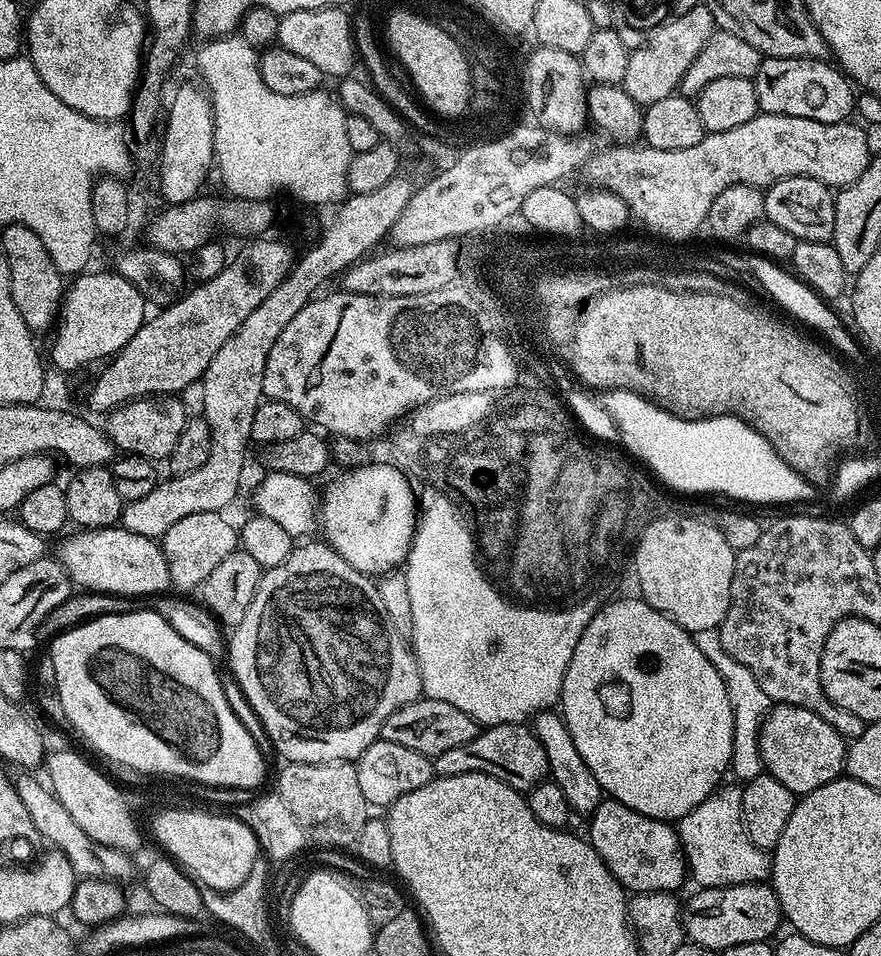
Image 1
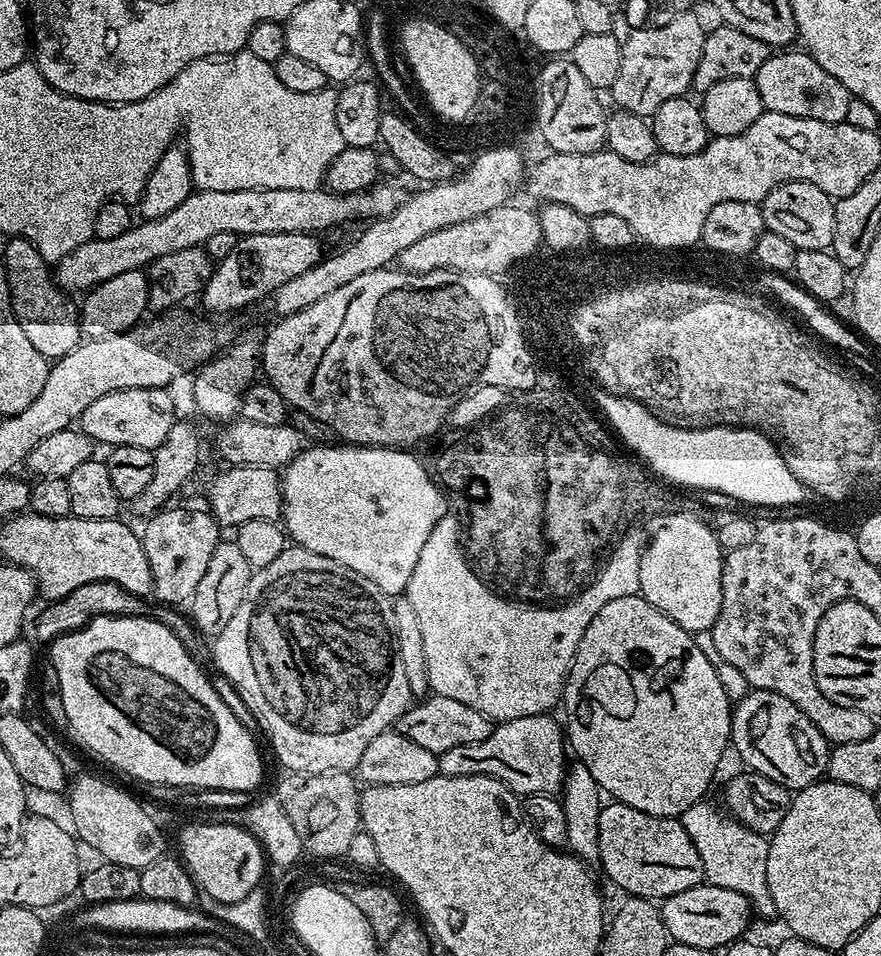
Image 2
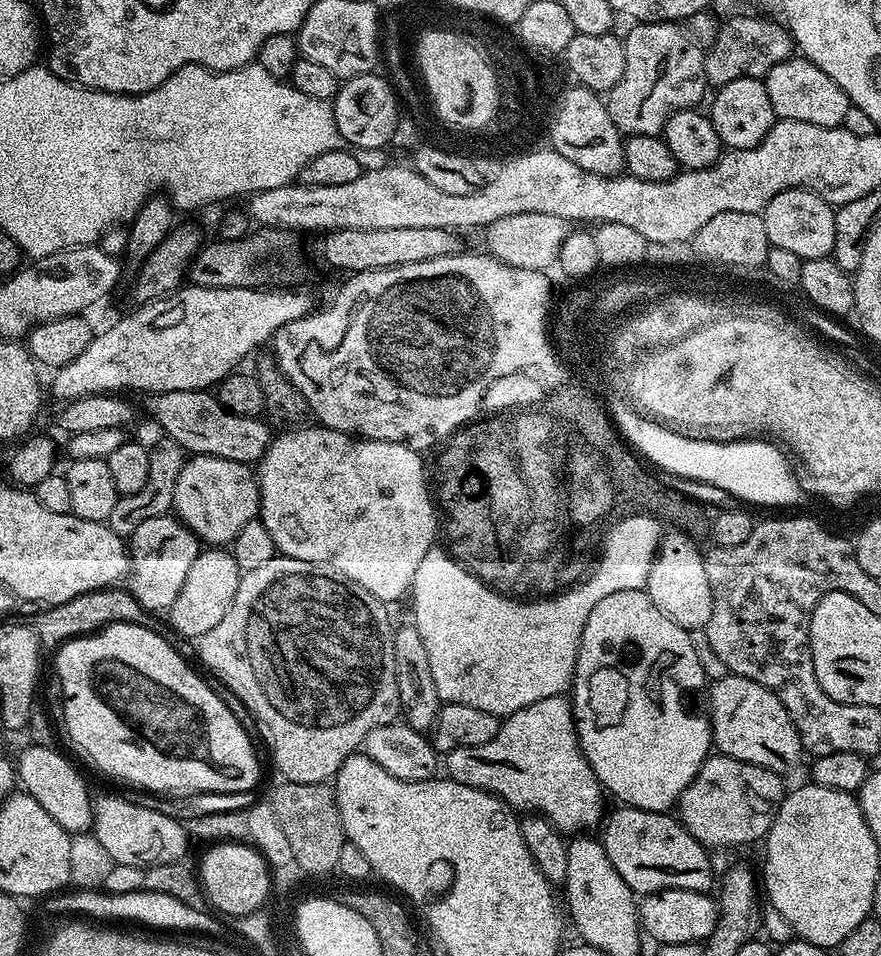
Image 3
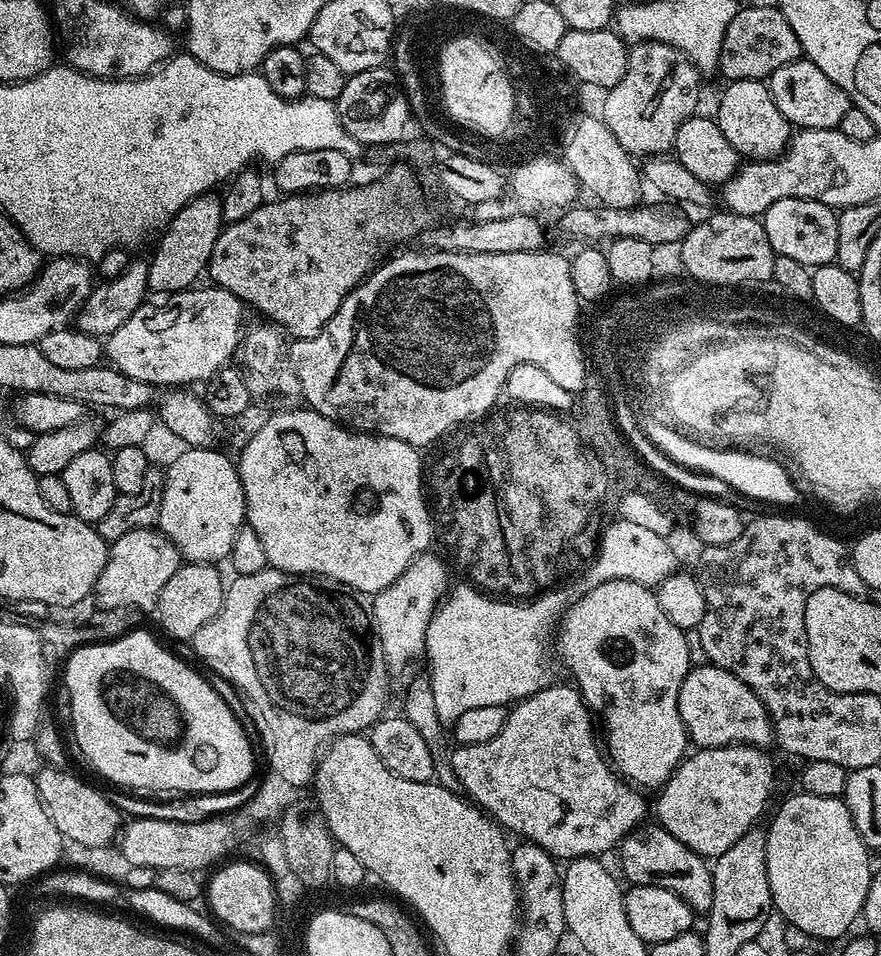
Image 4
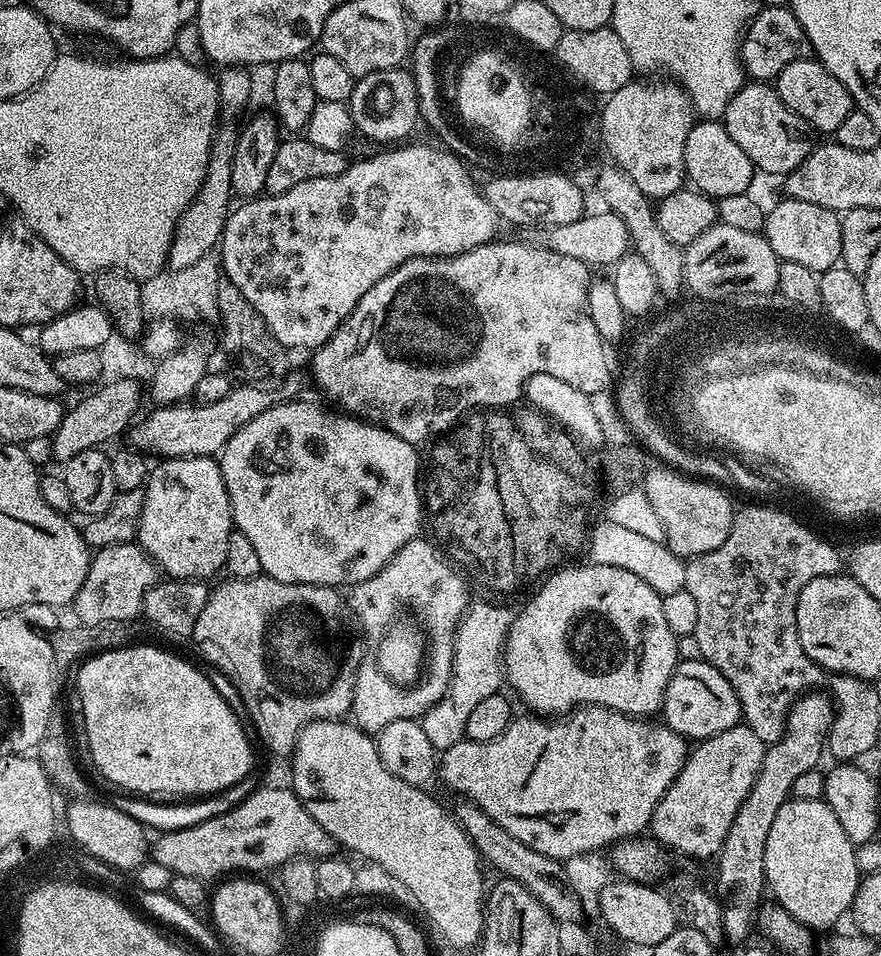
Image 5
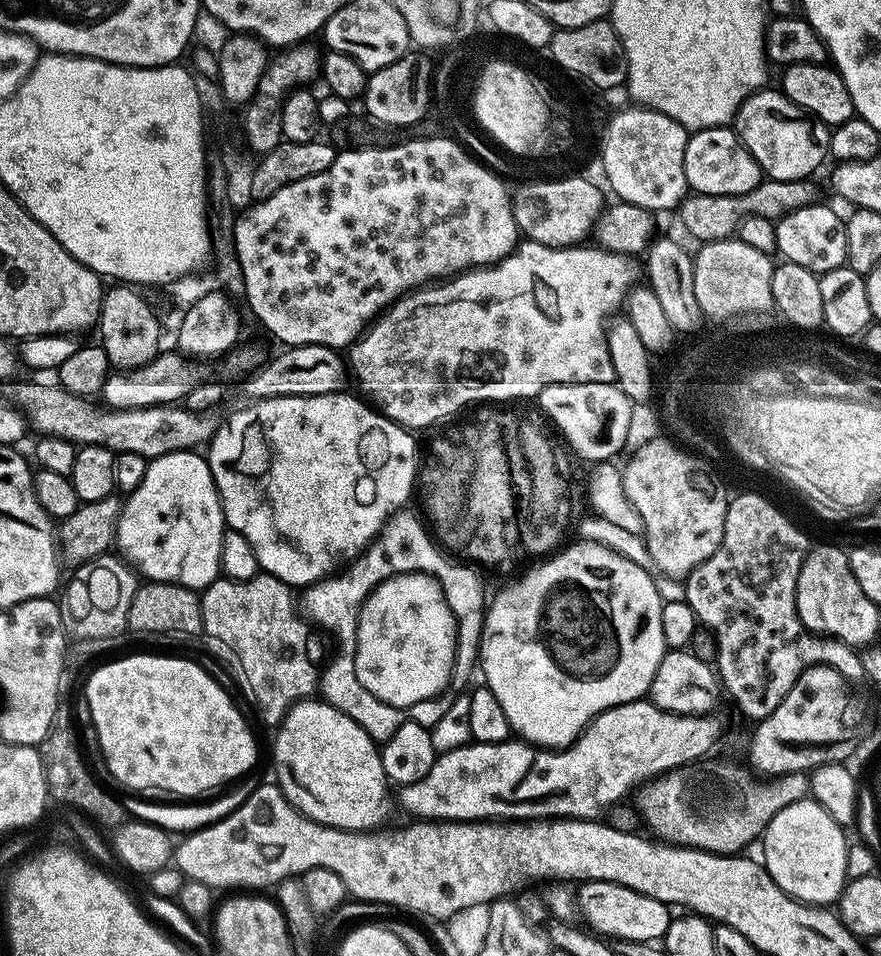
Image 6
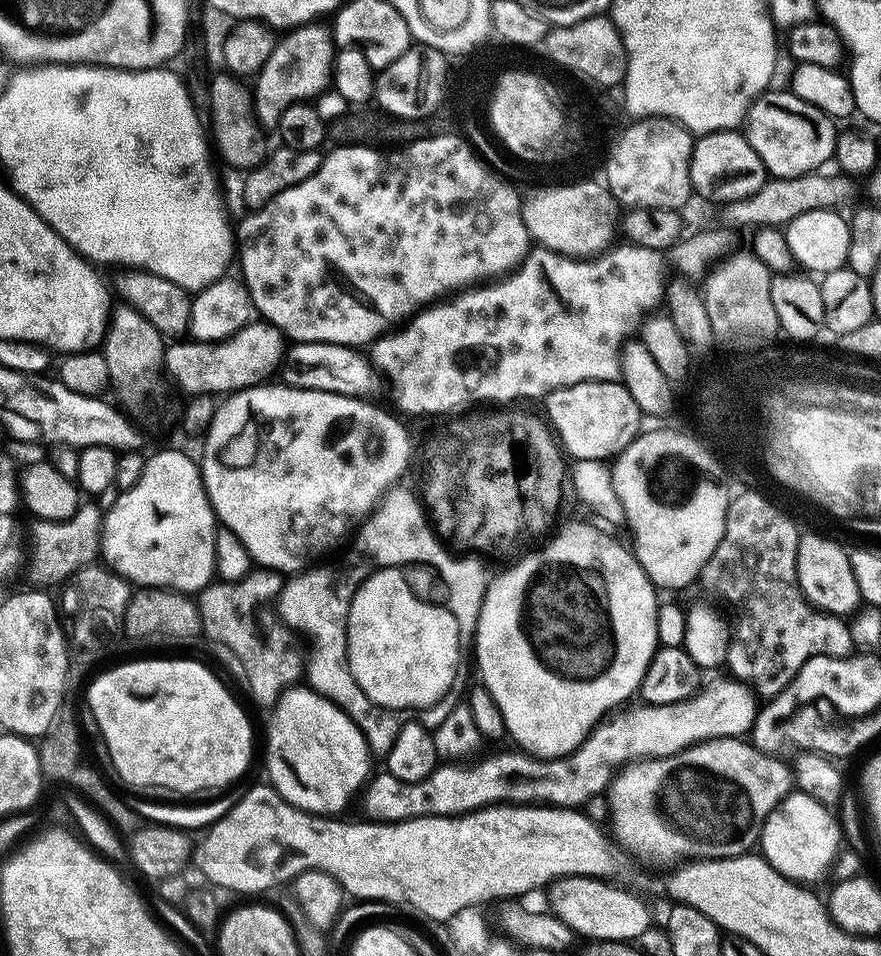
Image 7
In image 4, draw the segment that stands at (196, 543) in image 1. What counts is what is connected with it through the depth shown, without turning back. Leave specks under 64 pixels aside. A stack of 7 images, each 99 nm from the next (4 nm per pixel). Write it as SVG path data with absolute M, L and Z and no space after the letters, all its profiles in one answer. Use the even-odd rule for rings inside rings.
M155 527L130 530L130 534L122 534L122 538L109 543L106 566L102 566L102 574L98 574L98 582L94 589L97 609L114 611L116 608L127 608L140 614L151 613L158 602L158 594L162 594L162 586L166 586L166 582L174 575L174 570L180 568L181 563L182 557L174 542L170 542L170 538L166 538L163 532Z

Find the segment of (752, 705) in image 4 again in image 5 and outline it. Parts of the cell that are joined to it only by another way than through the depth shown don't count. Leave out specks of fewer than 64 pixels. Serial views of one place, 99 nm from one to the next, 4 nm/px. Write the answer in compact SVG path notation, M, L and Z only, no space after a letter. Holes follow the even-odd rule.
M703 658L680 660L666 686L662 720L679 736L699 742L708 736L722 734L722 730L730 730L734 725L741 723L738 694L734 686L726 682L724 675L714 666L707 664Z

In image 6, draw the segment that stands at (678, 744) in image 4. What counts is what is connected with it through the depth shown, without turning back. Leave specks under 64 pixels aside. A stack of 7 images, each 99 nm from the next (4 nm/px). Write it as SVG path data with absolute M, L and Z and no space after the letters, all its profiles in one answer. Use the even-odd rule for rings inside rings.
M584 544L584 548L571 548L564 556L553 558L552 564L537 566L536 570L515 581L513 587L507 587L496 599L491 614L484 614L484 638L480 641L478 664L484 667L483 683L503 704L507 718L517 737L529 743L549 750L559 750L568 747L599 712L613 708L619 704L629 704L635 700L643 700L651 693L654 674L658 674L658 666L666 651L664 634L662 632L662 606L660 589L656 587L655 579L642 566L630 562L622 554L610 550L606 546L596 548L596 544Z

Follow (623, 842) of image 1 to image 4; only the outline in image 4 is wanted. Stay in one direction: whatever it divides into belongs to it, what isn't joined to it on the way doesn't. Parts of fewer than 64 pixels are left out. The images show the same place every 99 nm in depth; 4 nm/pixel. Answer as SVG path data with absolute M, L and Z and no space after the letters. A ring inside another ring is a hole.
M648 822L635 828L624 843L619 845L620 864L624 867L623 879L629 885L657 884L682 898L696 914L706 914L714 902L714 882L709 861L698 855L690 846L682 846L674 834L661 828L659 823Z

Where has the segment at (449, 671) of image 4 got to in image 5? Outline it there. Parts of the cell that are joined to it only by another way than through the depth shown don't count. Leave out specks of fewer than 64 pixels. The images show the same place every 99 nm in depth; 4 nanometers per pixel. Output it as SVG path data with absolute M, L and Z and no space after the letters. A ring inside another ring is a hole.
M488 607L476 608L474 612L465 612L456 627L456 641L454 642L454 666L450 686L438 702L420 720L422 730L426 730L426 738L430 738L430 746L434 746L437 753L450 750L460 740L465 739L464 731L470 714L484 701L485 698L497 695L506 680L504 671L504 642L501 639L508 624L508 616L504 612Z

